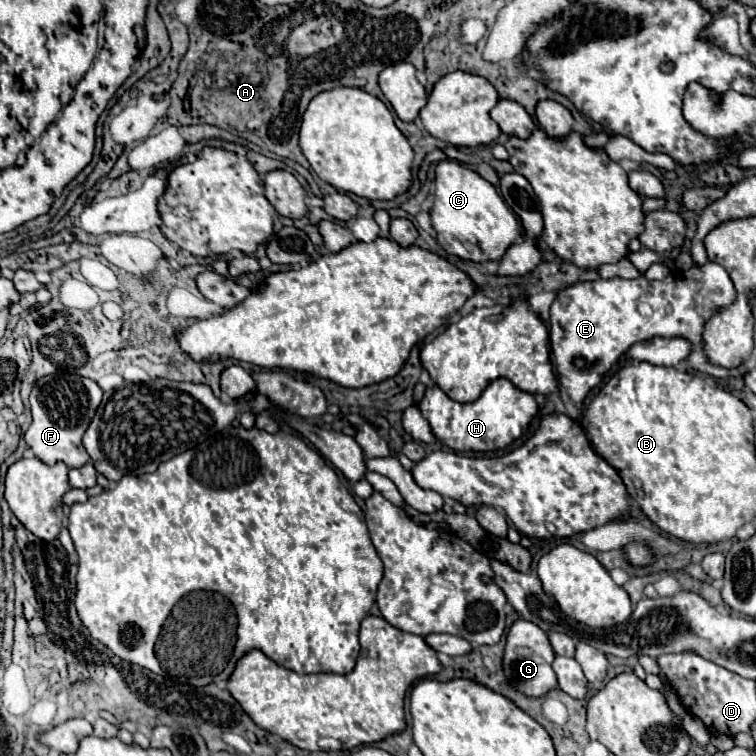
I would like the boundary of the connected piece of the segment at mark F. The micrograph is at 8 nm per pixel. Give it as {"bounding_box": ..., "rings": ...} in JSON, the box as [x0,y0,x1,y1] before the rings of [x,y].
{"bounding_box":[24,372,102,468],"rings":[[[58,372],[40,378],[30,394],[32,424],[24,434],[26,444],[44,464],[52,466],[56,462],[64,462],[68,468],[84,466],[90,460],[90,456],[82,446],[82,434],[86,432],[100,400],[102,390],[90,378],[82,378],[70,372]]]}

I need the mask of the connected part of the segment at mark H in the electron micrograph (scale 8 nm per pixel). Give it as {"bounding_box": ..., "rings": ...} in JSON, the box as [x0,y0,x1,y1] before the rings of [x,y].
{"bounding_box":[418,378,538,452],"rings":[[[498,378],[490,382],[478,400],[468,404],[450,400],[438,386],[426,388],[418,408],[430,422],[438,442],[446,444],[448,448],[456,452],[492,452],[510,446],[528,430],[530,420],[538,412],[538,402],[534,394],[516,388],[508,378]]]}

